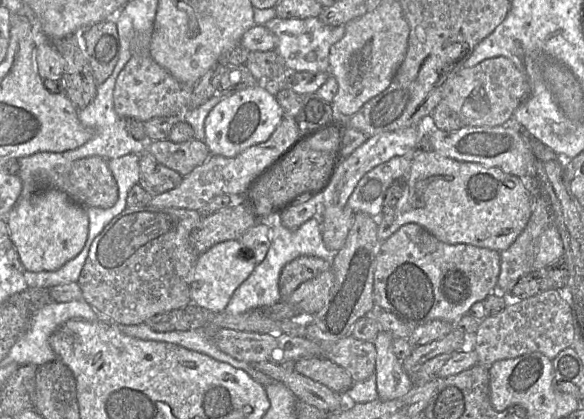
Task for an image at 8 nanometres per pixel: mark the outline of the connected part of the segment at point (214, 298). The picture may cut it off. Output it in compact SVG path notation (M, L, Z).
M228 240L212 246L198 256L190 283L191 302L213 313L222 313L234 291L250 276L257 265L253 256L242 255L239 240Z

